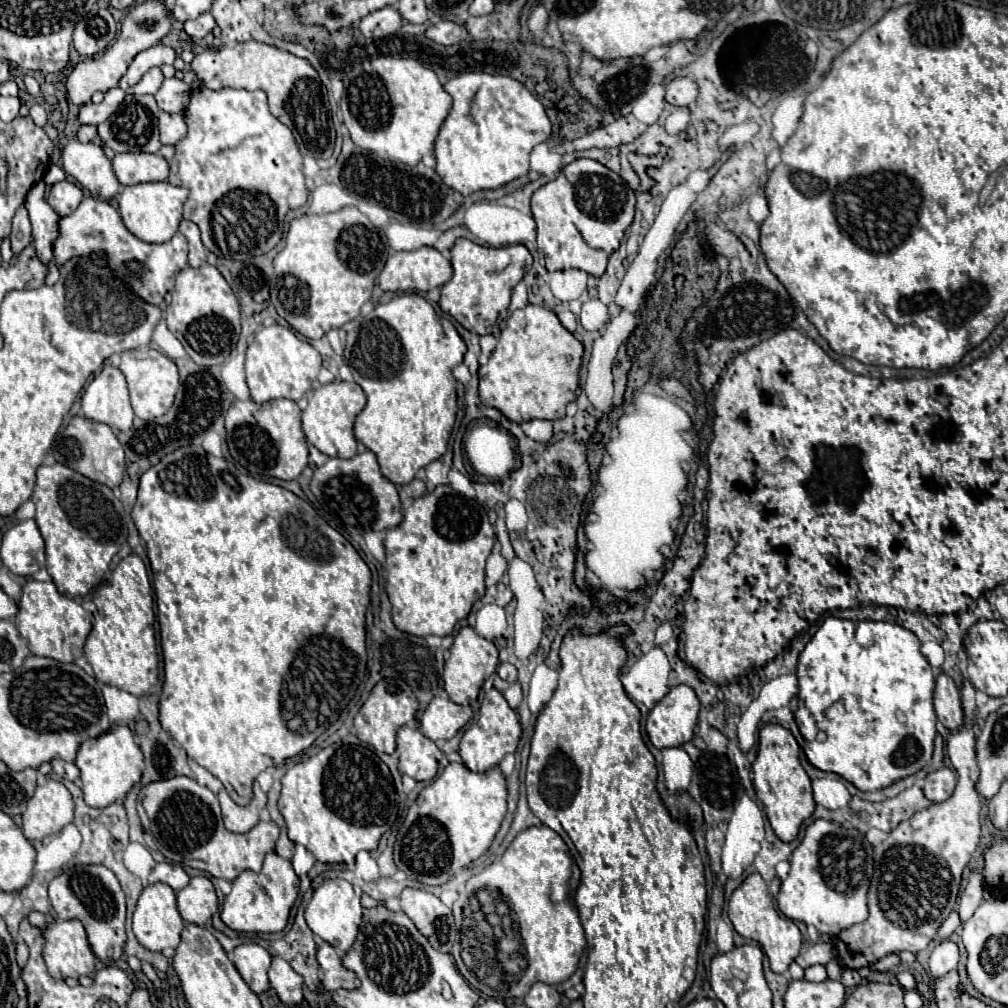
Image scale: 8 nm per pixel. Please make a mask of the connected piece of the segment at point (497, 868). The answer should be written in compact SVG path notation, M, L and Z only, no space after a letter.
M542 825L520 831L498 861L468 879L464 891L454 903L454 913L458 917L462 943L460 973L472 989L478 989L494 999L522 999L530 985L538 981L556 985L566 981L576 971L580 955L586 947L586 939L578 911L568 897L570 873L572 859L566 843L558 833Z

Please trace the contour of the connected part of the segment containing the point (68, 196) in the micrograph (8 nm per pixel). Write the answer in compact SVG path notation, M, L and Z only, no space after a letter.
M62 181L62 183L54 183L48 195L48 203L50 207L64 217L66 213L72 213L74 207L78 207L82 201L82 189L70 181Z

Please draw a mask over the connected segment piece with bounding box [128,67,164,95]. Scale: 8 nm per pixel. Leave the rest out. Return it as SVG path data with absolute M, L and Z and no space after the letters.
M154 67L154 69L150 69L136 85L132 85L132 87L128 89L128 93L130 93L130 95L144 95L144 93L154 95L154 93L160 89L162 81L164 81L162 71L160 71L158 67Z

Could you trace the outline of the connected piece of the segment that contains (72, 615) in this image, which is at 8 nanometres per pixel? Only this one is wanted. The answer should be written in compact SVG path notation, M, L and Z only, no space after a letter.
M30 579L22 589L22 599L18 603L18 613L16 613L16 627L28 639L30 651L34 655L50 657L50 659L56 659L56 661L62 661L62 663L74 663L78 657L84 655L84 643L86 643L86 637L92 629L92 615L88 611L84 611L78 601L58 593L58 589L52 581L40 583L40 581Z

